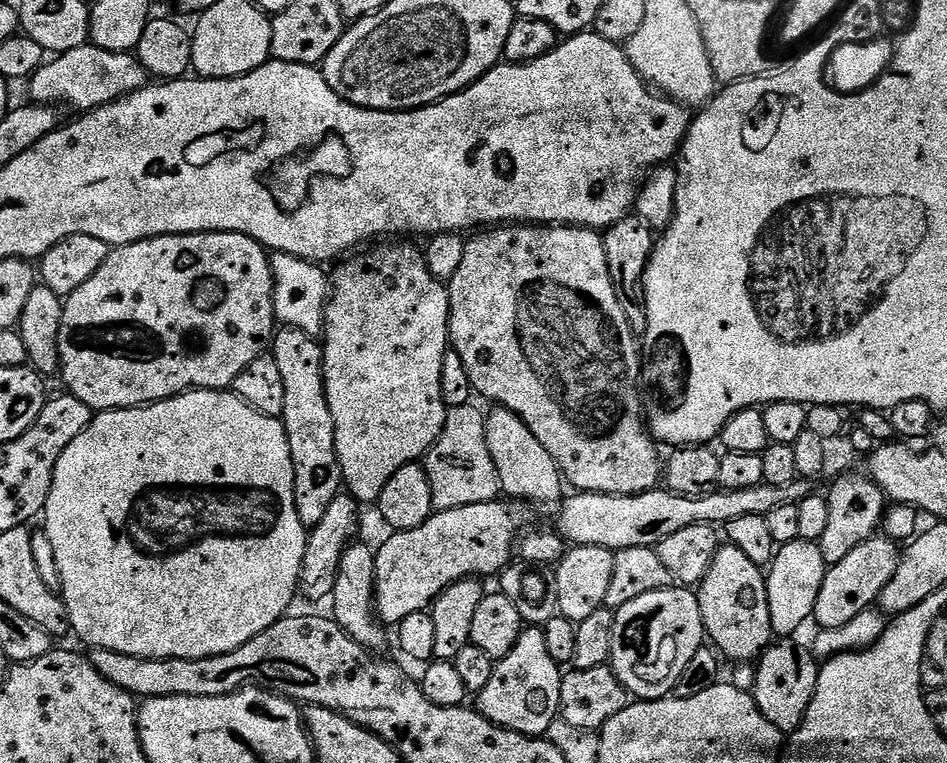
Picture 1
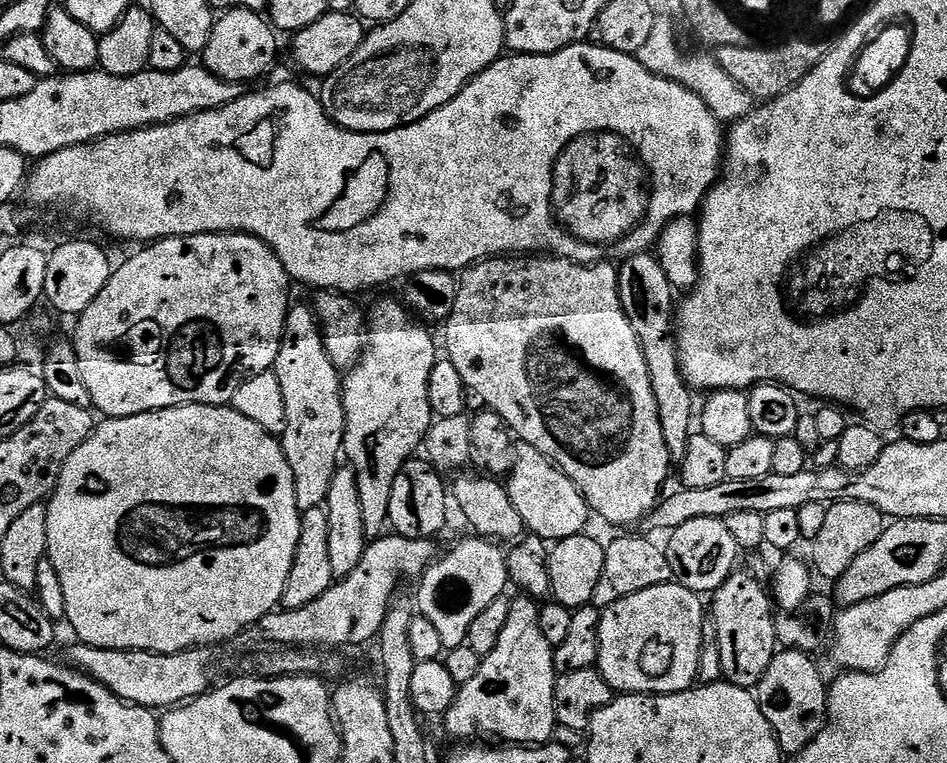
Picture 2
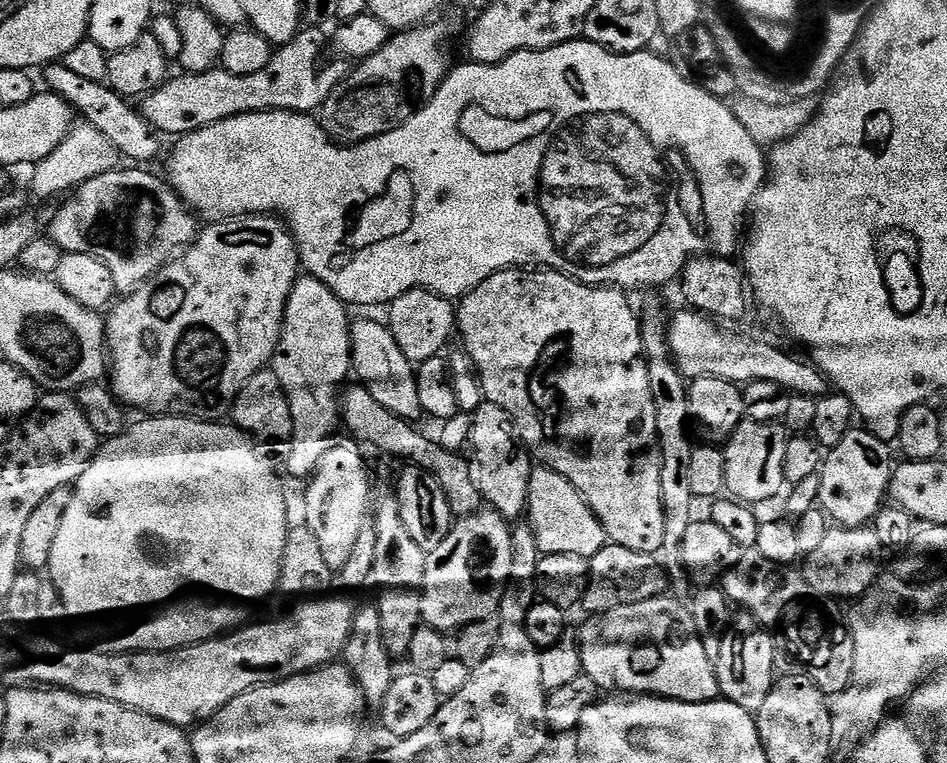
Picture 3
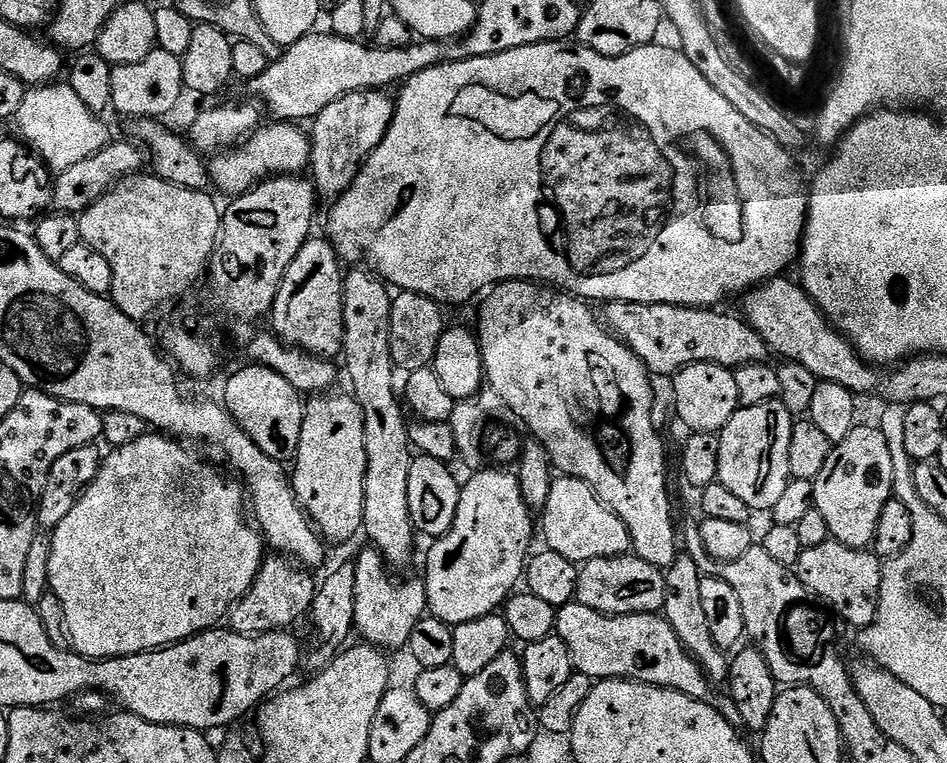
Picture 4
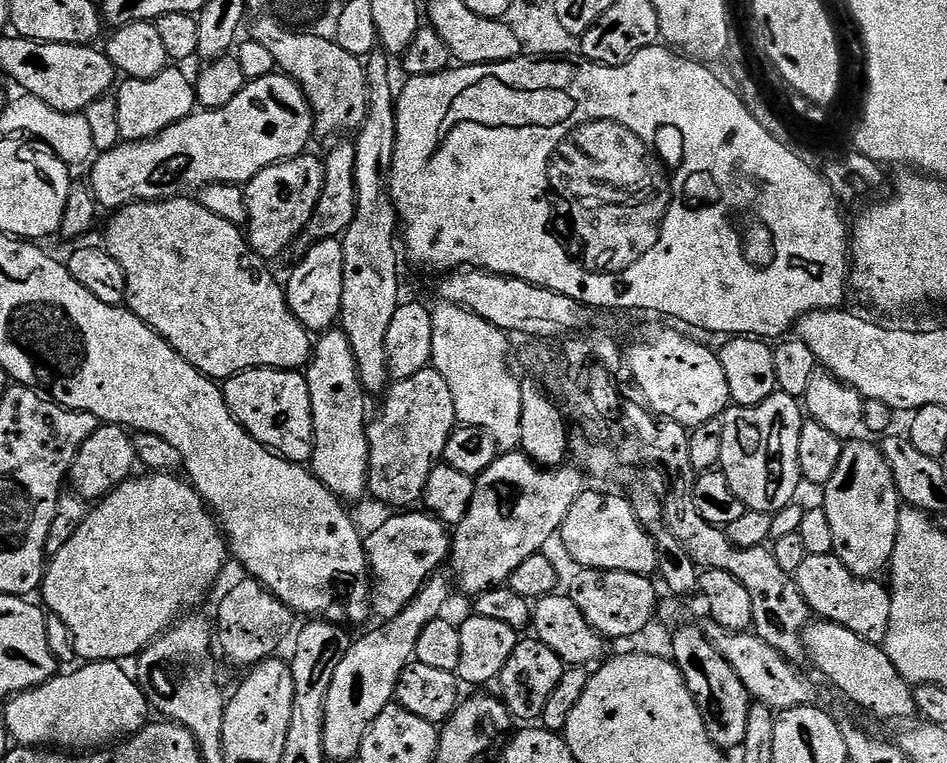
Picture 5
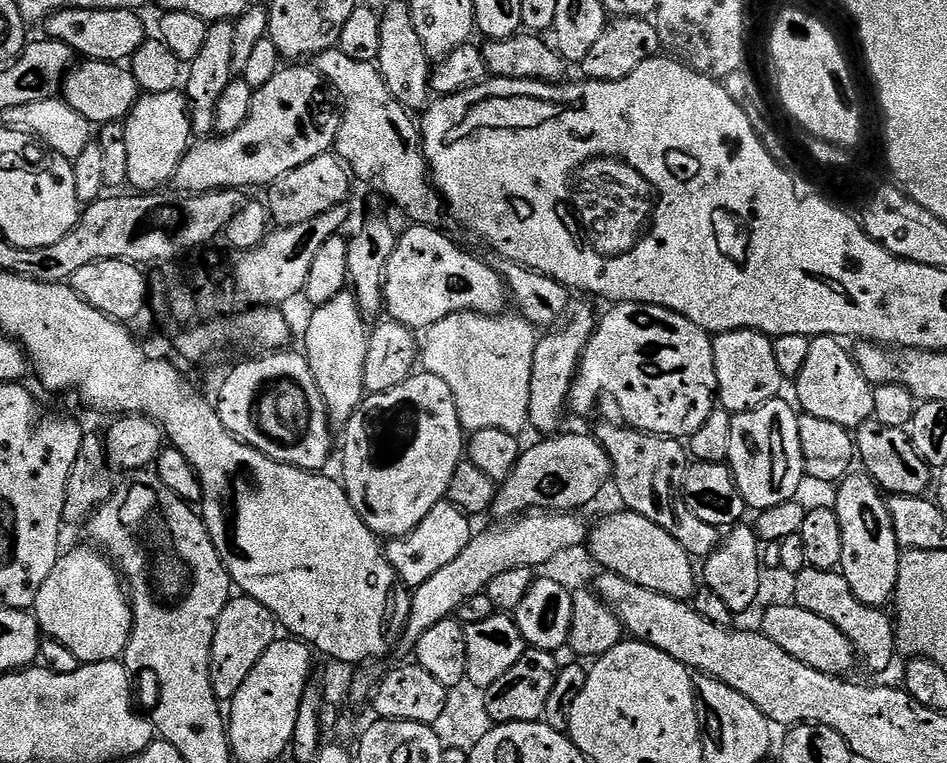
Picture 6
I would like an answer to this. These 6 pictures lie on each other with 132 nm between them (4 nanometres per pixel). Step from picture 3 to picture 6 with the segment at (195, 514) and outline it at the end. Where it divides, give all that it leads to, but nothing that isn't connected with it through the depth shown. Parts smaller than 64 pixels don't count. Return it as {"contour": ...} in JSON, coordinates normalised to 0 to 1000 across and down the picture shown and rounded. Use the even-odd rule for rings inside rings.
{"contour":[[[100,717],[80,718],[76,725],[64,727],[53,758],[44,763],[40,773],[36,806],[42,817],[42,827],[52,839],[65,841],[74,857],[84,864],[86,870],[102,870],[113,865],[127,865],[131,858],[135,836],[139,831],[139,794],[135,790],[129,755],[109,722]]]}

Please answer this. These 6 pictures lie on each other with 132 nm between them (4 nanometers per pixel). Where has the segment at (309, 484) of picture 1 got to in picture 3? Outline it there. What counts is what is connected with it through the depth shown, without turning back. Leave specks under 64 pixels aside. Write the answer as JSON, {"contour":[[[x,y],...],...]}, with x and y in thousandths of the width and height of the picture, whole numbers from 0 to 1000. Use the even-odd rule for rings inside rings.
{"contour":[[[321,359],[308,371],[304,394],[300,401],[300,421],[296,429],[296,446],[285,473],[285,485],[294,495],[306,532],[309,567],[304,587],[304,619],[308,624],[328,625],[355,556],[360,554],[359,523],[364,507],[363,497],[372,488],[372,427],[369,405],[336,364]]]}

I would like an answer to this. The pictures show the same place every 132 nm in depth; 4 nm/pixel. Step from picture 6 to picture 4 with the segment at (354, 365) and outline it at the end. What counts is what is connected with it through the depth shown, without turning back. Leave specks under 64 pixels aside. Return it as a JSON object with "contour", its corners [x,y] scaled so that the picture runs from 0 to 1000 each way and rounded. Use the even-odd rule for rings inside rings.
{"contour":[[[334,516],[322,528],[319,574],[310,604],[313,615],[307,615],[306,628],[313,654],[334,696],[343,709],[363,713],[381,701],[384,691],[389,607],[382,532],[371,516],[355,518]]]}

